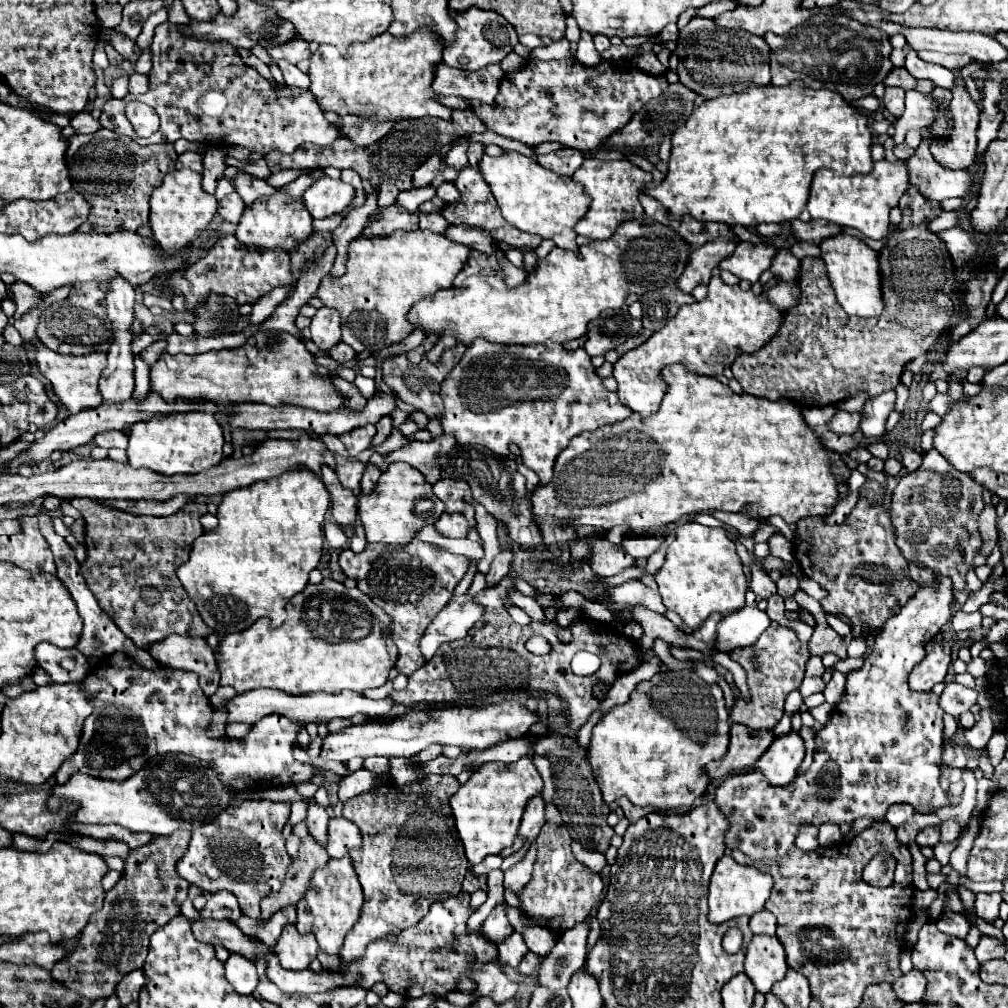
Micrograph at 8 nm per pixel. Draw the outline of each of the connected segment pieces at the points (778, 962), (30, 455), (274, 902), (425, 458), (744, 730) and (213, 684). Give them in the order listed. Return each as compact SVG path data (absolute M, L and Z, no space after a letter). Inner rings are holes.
M753 936L745 956L745 974L757 992L767 994L777 980L785 978L787 970L787 956L777 936Z
M149 392L149 396L145 398L145 402L137 404L137 402L123 402L121 406L105 406L105 404L99 404L97 408L93 410L87 410L87 412L81 412L81 414L73 414L73 416L67 416L65 420L61 420L55 428L51 428L45 438L41 440L35 440L27 450L19 452L17 458L13 458L9 464L5 464L5 472L1 474L19 474L19 468L23 464L27 466L37 466L39 462L43 460L49 460L51 452L53 450L73 450L77 446L83 446L87 442L91 442L93 434L97 434L97 430L123 430L127 424L133 424L133 422L139 422L139 420L145 420L145 418L155 418L155 416L167 416L167 414L185 414L185 412L193 412L195 408L187 402L177 402L177 406L165 406L165 402L161 402L161 398L157 398L157 394Z
M313 838L303 840L301 848L299 848L299 856L289 866L289 874L287 874L281 890L263 900L261 918L267 920L273 912L283 910L287 906L295 906L301 900L301 896L307 892L309 880L313 878L315 870L323 868L327 862L329 862L327 850L321 850L321 846L317 846L317 842L313 842Z
M443 434L439 438L433 438L431 442L411 442L409 446L395 450L391 454L375 452L367 464L377 466L379 470L385 470L391 462L407 462L413 468L417 468L429 484L435 484L441 478L439 460L445 458L447 454L451 454L453 448L455 448L453 438Z
M735 722L731 726L731 742L727 754L721 760L709 762L705 766L705 774L711 780L721 780L725 776L749 772L771 742L773 742L771 730L751 730L749 726Z
M169 634L167 638L153 642L147 650L161 662L173 670L195 672L199 676L199 686L207 698L217 692L219 686L219 670L213 656L211 646L205 638L187 638L179 634Z

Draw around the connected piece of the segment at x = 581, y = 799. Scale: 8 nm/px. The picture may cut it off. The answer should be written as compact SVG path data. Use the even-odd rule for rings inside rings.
M547 734L547 736L539 736L537 740L531 740L529 736L517 738L517 740L503 740L497 742L495 746L487 748L487 750L469 750L457 758L447 758L447 756L437 756L435 760L429 762L411 762L409 758L391 758L391 778L395 778L395 786L401 788L405 784L411 782L421 782L423 778L431 776L431 774L447 774L447 776L457 776L463 770L471 768L477 770L481 764L485 762L515 762L517 758L525 754L539 754L549 758L551 768L553 768L553 778L555 778L555 806L559 808L561 816L565 818L565 822L569 822L569 832L575 840L581 842L581 846L595 846L597 850L605 852L611 846L611 838L613 838L613 828L607 824L607 814L609 808L605 806L605 802L601 800L601 792L597 790L597 784L593 782L593 776L589 774L589 764L585 762L585 750L575 742L575 738L569 736L561 736L561 734Z

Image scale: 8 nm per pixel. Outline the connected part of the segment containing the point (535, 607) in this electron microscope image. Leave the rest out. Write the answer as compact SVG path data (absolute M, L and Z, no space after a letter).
M511 589L511 601L525 611L533 620L545 621L542 608L530 597L523 595L518 589Z

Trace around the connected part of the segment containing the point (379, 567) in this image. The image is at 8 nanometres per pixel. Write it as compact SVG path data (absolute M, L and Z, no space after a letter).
M413 540L407 546L367 546L367 550L359 554L345 548L339 556L339 566L347 578L357 582L357 588L363 594L391 616L389 636L399 648L395 668L401 674L411 676L423 666L421 652L417 650L417 638L421 638L425 626L429 626L435 614L445 606L445 602L449 602L453 588L469 568L467 558L439 550L433 544Z

